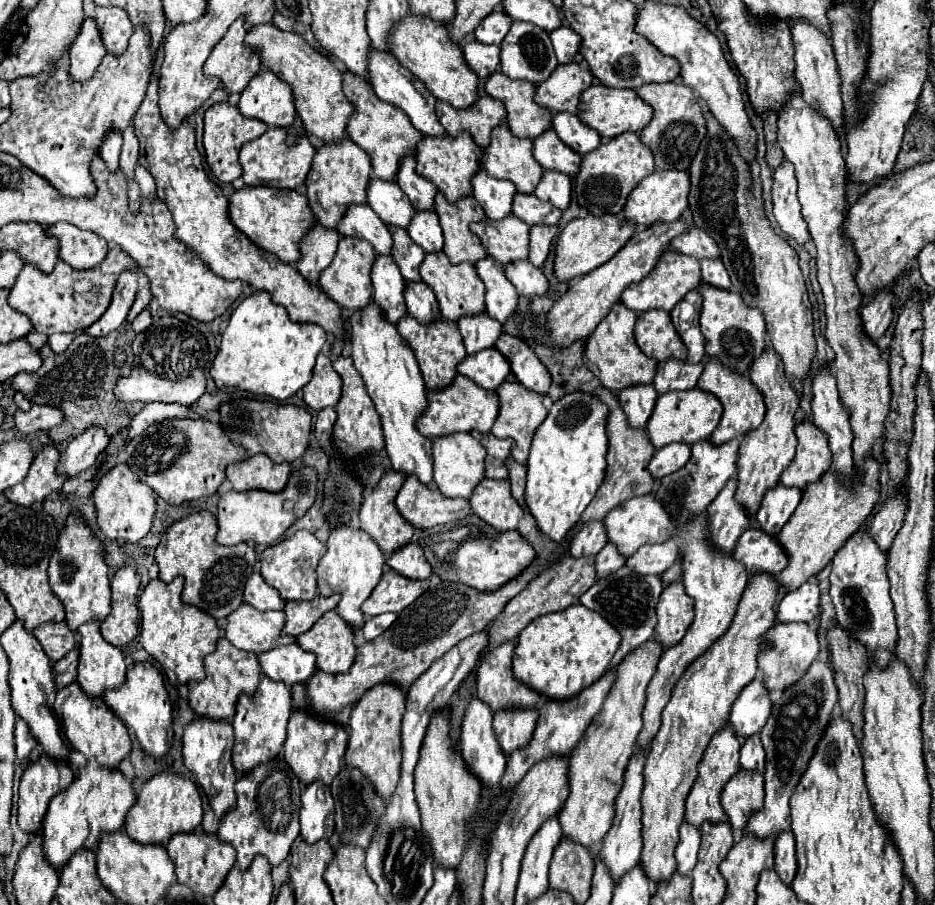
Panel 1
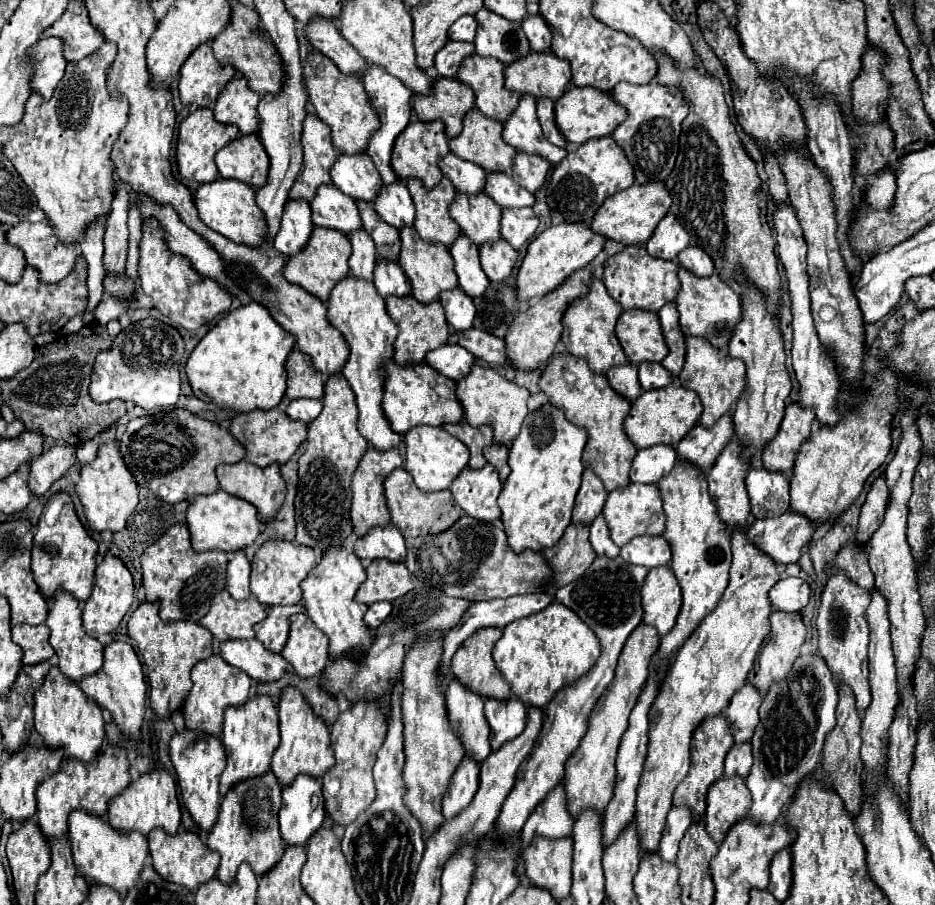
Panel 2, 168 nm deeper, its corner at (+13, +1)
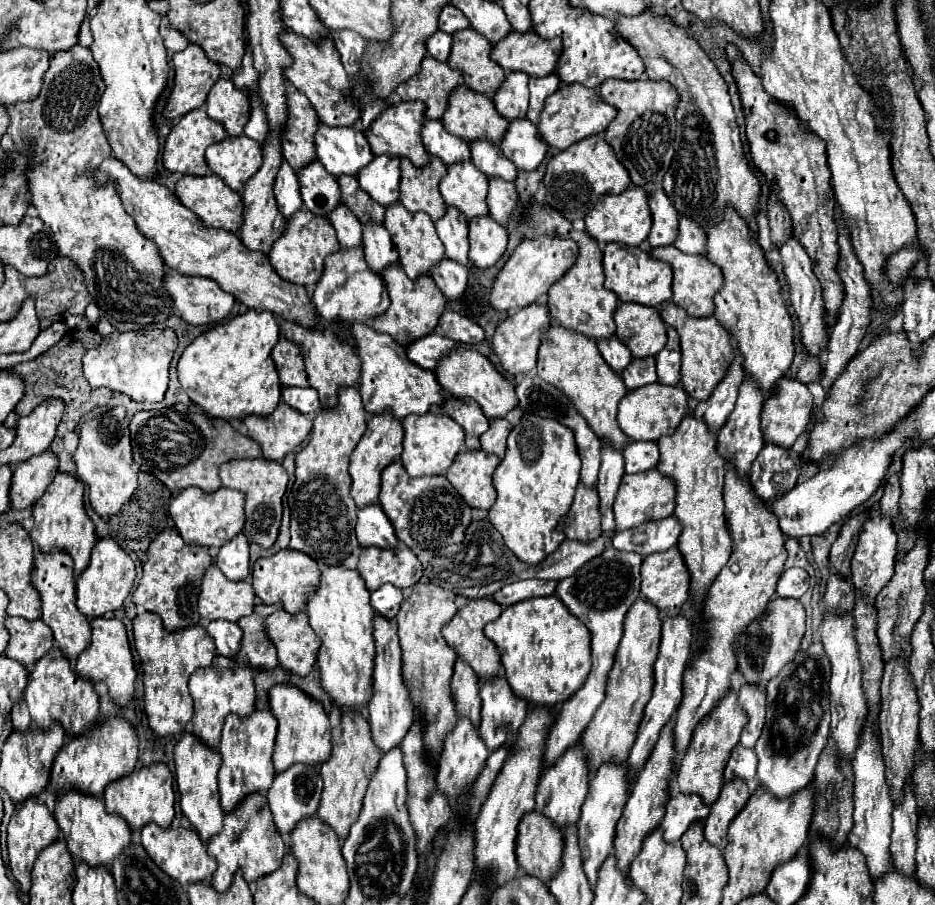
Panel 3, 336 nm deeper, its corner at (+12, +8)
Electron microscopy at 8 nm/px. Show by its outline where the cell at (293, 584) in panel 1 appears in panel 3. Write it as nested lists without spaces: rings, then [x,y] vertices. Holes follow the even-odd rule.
[[[281,549],[279,553],[271,555],[271,557],[263,557],[255,563],[255,567],[251,569],[253,575],[253,589],[255,595],[265,603],[265,605],[273,605],[273,603],[281,603],[281,609],[287,613],[299,613],[305,609],[307,597],[315,591],[317,583],[319,583],[319,565],[317,561],[309,559],[309,555],[301,553],[301,551],[289,551],[289,549]]]

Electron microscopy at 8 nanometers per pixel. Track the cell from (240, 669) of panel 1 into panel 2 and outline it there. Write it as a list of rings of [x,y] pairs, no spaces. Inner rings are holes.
[[[212,654],[210,658],[194,664],[192,682],[194,682],[194,686],[192,686],[192,690],[186,696],[184,706],[182,706],[186,728],[218,736],[220,730],[222,730],[224,708],[244,704],[248,700],[252,680],[242,670],[236,670],[234,666],[228,666],[228,662],[224,662],[224,658],[220,658],[220,654]]]

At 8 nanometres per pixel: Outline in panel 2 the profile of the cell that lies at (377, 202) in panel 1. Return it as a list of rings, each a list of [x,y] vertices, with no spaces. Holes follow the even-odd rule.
[[[368,154],[338,156],[330,176],[334,186],[356,202],[374,202],[382,188],[380,174],[376,174],[376,166],[372,166]]]

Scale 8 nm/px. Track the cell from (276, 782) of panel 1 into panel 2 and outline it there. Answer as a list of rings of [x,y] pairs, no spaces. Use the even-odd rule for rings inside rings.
[[[266,772],[256,778],[248,778],[232,786],[222,798],[220,816],[214,828],[208,832],[206,844],[210,850],[216,850],[222,860],[218,868],[218,878],[224,884],[230,884],[236,876],[236,870],[242,862],[248,862],[256,874],[270,870],[284,854],[280,828],[276,826],[276,810],[280,810],[280,782],[272,772]]]

